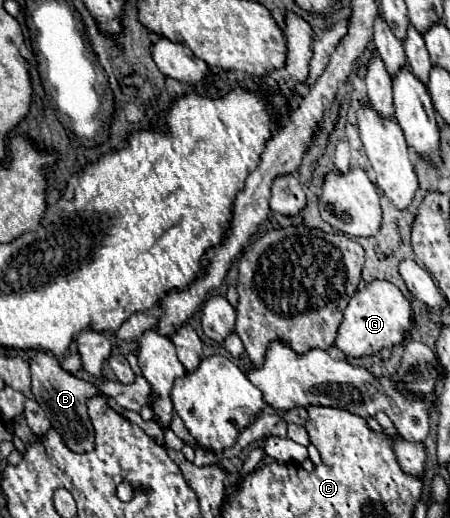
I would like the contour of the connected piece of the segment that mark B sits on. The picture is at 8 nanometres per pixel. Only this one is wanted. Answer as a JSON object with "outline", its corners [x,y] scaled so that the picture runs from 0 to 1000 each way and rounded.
{"outline":[[[82,678],[82,685],[69,693],[69,755],[78,774],[91,782],[91,790],[104,797],[113,824],[136,840],[140,855],[167,871],[167,875],[198,875],[207,871],[211,832],[202,820],[202,809],[193,801],[193,774],[211,763],[233,766],[207,739],[184,736],[149,716],[136,712],[127,693],[100,678]]]}

